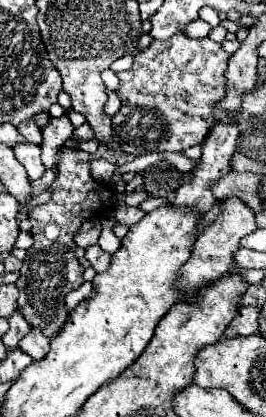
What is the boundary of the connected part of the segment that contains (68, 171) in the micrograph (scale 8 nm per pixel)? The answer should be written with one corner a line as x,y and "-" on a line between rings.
62,149
58,153
58,175
52,183
52,199
46,205
34,207
28,215
34,245
28,249
24,267
20,269
20,277
16,281
20,291
18,309
32,327
38,327
50,339
58,335
58,329
62,329
68,321
70,309
66,307
64,297
84,283
84,269
74,257
74,233
86,219
106,209
108,199
112,197
110,189
92,179
90,163
86,163
88,159
90,155
80,149

